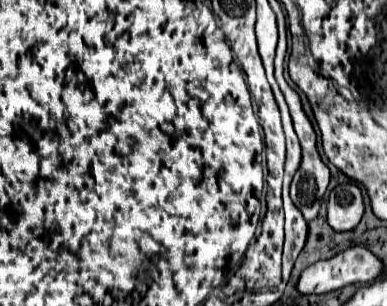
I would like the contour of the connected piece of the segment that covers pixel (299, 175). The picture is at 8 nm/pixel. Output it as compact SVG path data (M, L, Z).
M277 70L277 72L275 72L275 78L277 78L277 82L279 82L279 86L281 86L281 92L283 92L283 96L285 96L287 104L289 104L291 118L293 118L293 126L295 126L295 132L297 132L297 136L299 136L301 148L303 148L301 166L299 166L299 170L295 172L295 178L293 178L293 182L291 182L291 200L293 200L293 204L303 212L305 220L309 222L309 220L313 220L313 218L319 214L319 208L321 208L321 202L323 202L323 194L325 194L325 190L327 190L327 186L329 186L329 168L323 164L323 160L321 160L321 156L319 156L319 152L317 152L317 134L315 134L313 126L311 126L311 120L307 118L307 114L305 114L305 110L303 110L303 104L301 104L299 94L285 82L283 70Z

